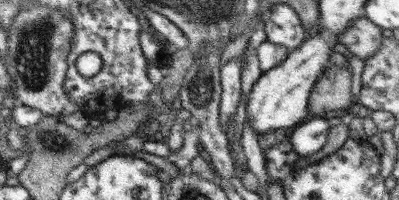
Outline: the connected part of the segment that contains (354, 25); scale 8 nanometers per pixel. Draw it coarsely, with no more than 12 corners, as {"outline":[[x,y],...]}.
{"outline":[[362,16],[337,36],[337,43],[364,60],[376,52],[381,28]]}

